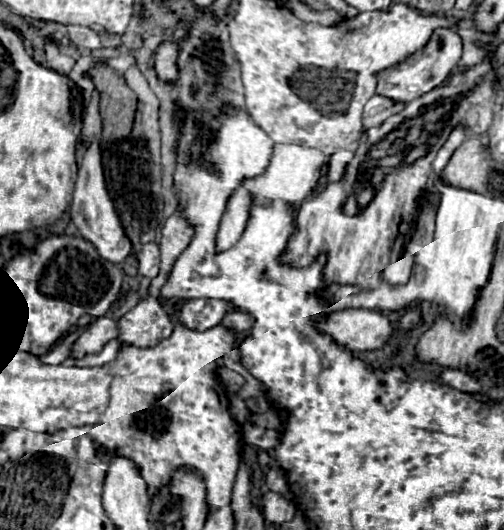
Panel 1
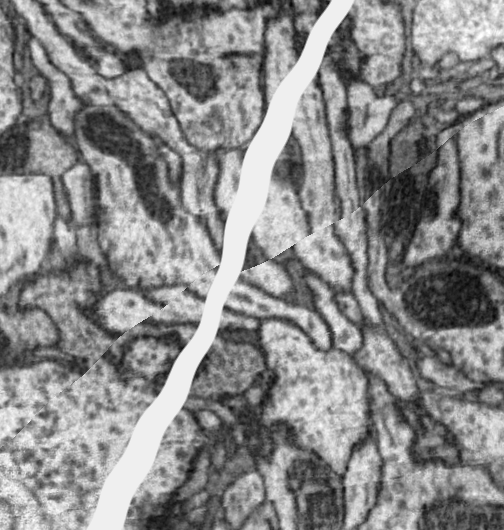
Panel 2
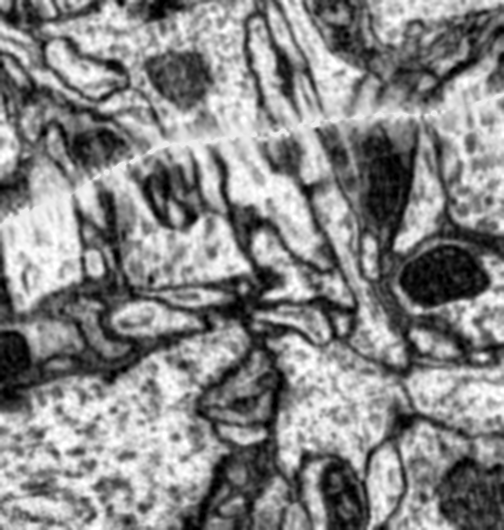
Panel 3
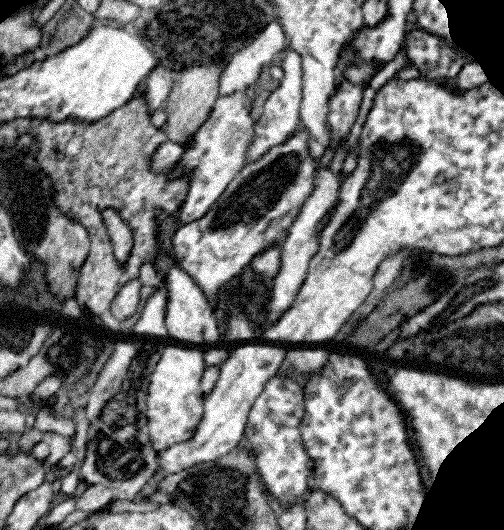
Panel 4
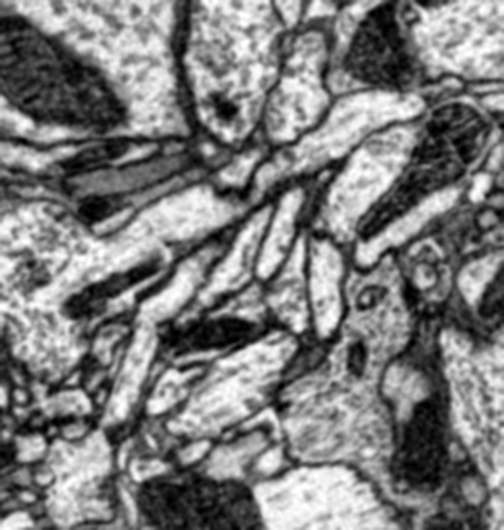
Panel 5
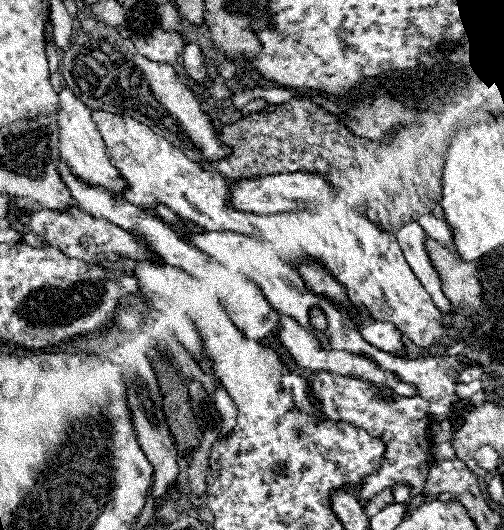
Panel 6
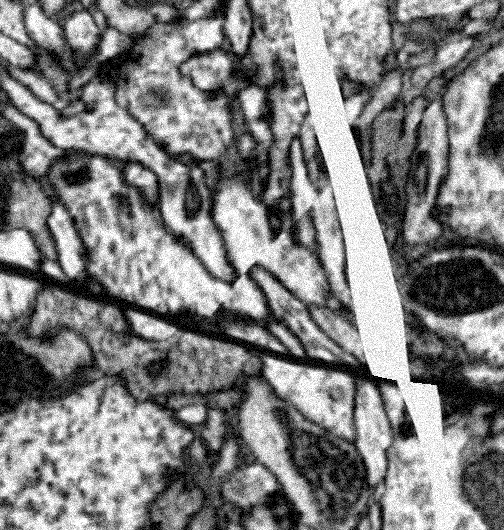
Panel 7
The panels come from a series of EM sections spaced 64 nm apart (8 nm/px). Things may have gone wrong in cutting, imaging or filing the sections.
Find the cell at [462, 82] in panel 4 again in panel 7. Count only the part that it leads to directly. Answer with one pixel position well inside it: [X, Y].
[238, 17]

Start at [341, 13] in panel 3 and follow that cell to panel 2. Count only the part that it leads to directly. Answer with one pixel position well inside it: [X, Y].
[377, 28]

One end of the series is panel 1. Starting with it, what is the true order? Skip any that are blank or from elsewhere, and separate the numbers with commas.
1, 3, 2, 7, 6, 5, 4

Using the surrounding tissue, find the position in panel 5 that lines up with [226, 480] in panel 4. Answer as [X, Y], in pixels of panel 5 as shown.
[367, 67]

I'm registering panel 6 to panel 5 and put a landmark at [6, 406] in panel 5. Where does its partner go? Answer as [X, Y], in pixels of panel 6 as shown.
[416, 497]

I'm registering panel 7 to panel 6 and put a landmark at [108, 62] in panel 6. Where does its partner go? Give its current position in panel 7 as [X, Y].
[323, 486]

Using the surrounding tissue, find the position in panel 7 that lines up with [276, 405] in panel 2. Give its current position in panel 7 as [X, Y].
[270, 391]

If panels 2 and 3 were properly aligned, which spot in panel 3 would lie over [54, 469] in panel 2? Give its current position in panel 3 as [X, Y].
[95, 506]

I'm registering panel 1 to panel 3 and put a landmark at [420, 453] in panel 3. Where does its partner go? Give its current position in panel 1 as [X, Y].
[85, 456]

